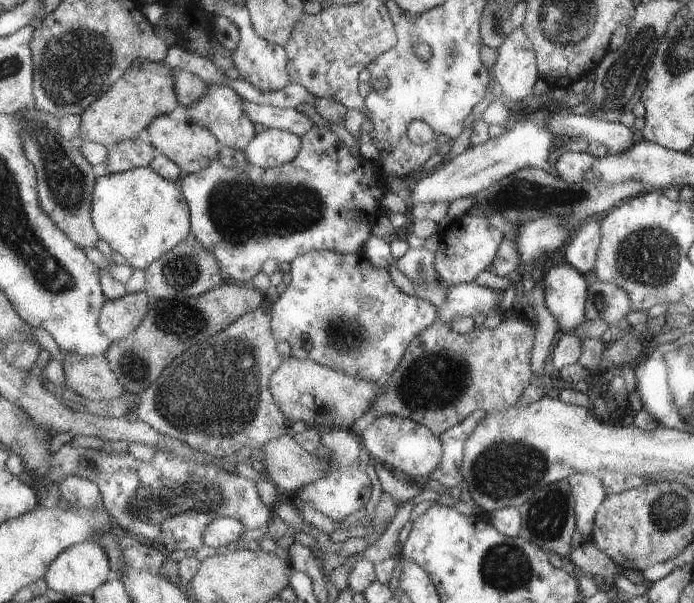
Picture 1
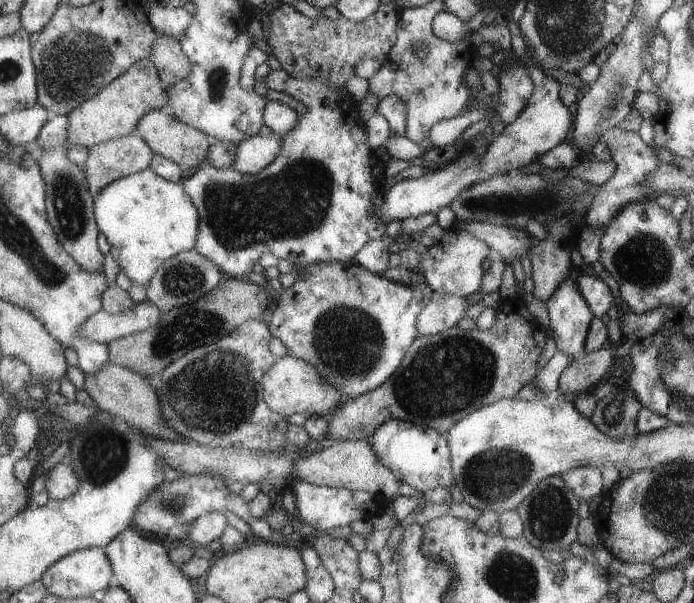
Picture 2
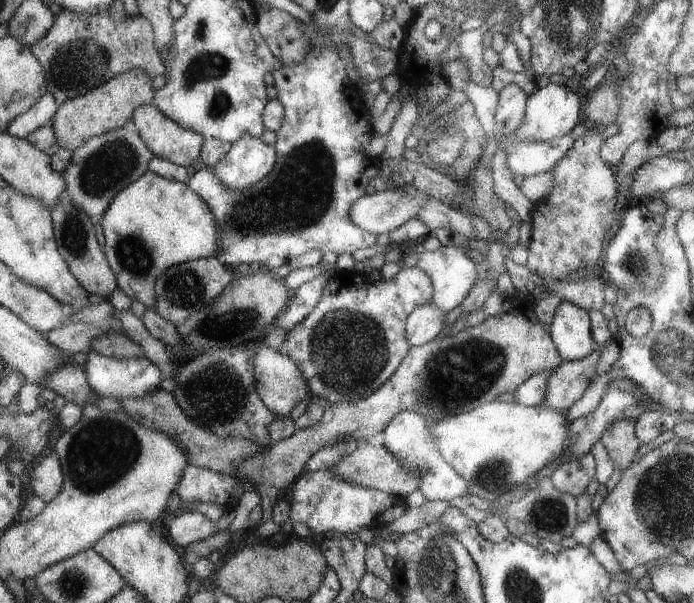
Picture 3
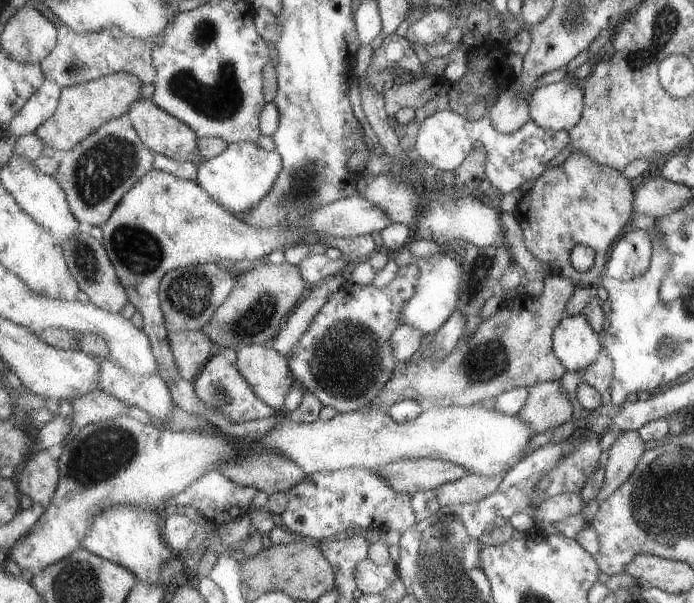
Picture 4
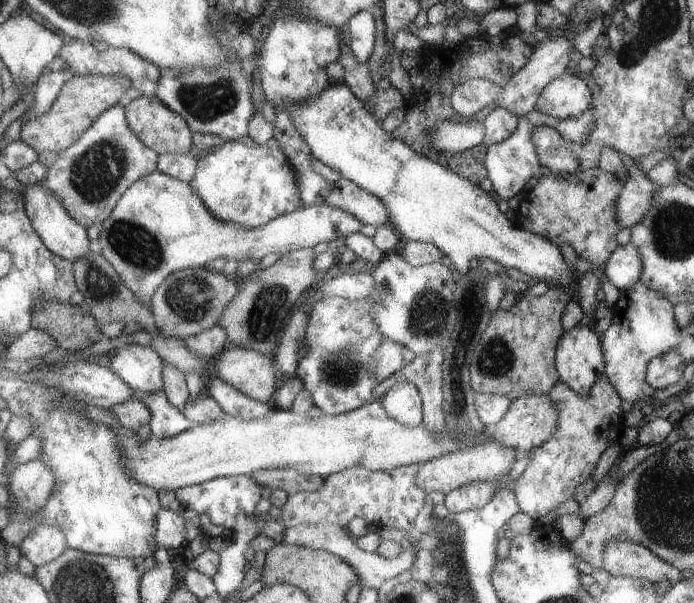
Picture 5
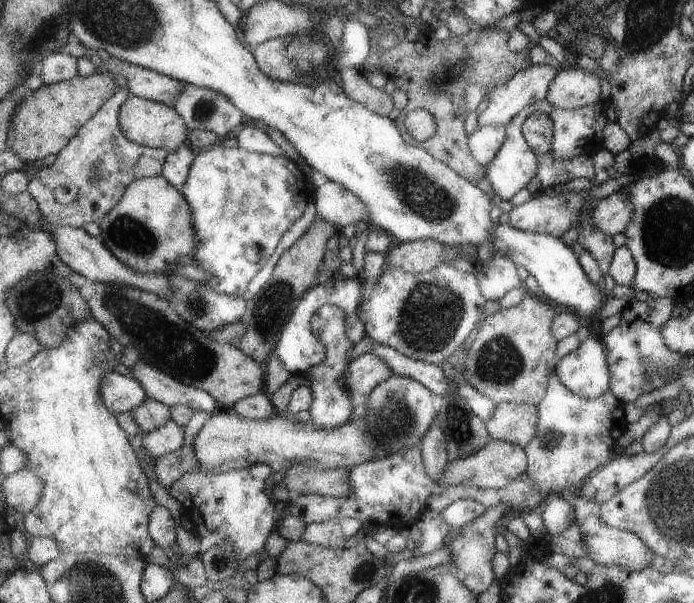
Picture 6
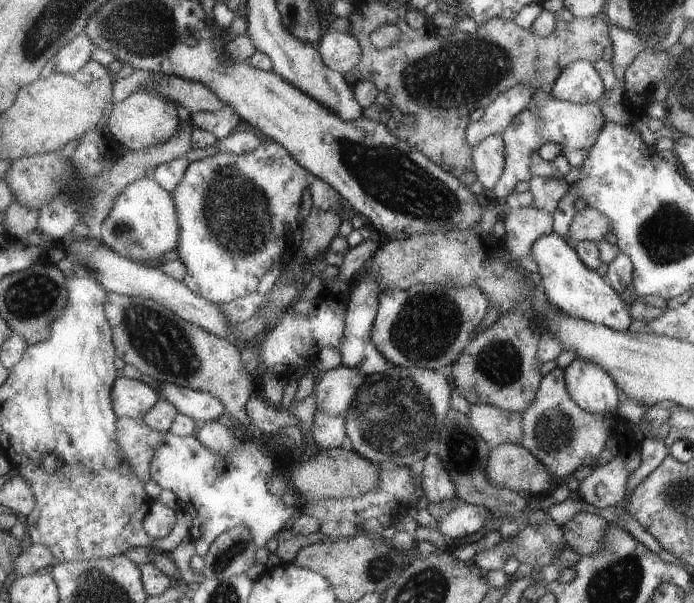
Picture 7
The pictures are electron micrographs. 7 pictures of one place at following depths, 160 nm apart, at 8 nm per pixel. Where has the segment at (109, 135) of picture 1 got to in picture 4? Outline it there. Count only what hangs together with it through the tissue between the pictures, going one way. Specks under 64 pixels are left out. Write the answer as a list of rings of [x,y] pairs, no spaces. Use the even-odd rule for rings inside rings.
[[[121,71],[63,89],[57,112],[36,132],[57,154],[70,151],[90,134],[97,132],[97,129],[105,125],[107,121],[127,115],[135,102],[142,98],[143,83],[135,75]]]

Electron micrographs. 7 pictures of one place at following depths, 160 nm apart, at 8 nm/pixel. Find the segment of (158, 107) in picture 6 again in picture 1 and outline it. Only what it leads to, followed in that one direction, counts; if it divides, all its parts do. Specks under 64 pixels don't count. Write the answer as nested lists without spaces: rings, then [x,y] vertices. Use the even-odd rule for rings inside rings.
[[[168,115],[156,118],[147,128],[151,144],[159,155],[168,156],[175,161],[183,172],[183,178],[189,173],[199,173],[219,158],[223,146],[212,130],[189,120],[176,121]]]

